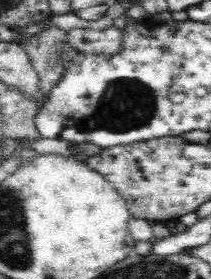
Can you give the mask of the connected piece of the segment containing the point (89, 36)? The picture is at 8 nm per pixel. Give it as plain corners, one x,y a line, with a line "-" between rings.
114,26
104,30
72,28
67,32
67,40
74,51
87,54
116,54
122,46
120,30

